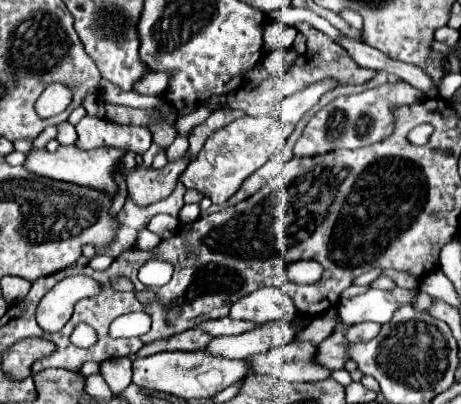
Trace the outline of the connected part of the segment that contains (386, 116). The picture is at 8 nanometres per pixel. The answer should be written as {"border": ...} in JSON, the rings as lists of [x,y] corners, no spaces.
{"border":[[[403,80],[395,84],[383,84],[379,88],[371,88],[353,96],[339,96],[315,112],[315,116],[307,122],[299,142],[301,158],[325,154],[337,148],[361,148],[379,142],[393,132],[393,116],[389,108],[399,104],[413,104],[419,100],[425,100],[425,94]]]}

